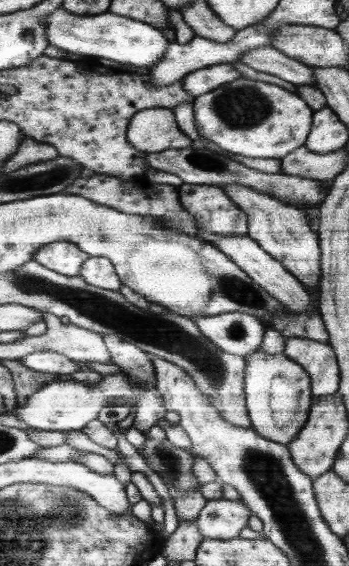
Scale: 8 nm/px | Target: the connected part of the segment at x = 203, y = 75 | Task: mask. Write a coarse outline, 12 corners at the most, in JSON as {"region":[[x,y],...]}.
{"region":[[221,63],[183,78],[183,90],[199,97],[241,77],[234,63]]}

